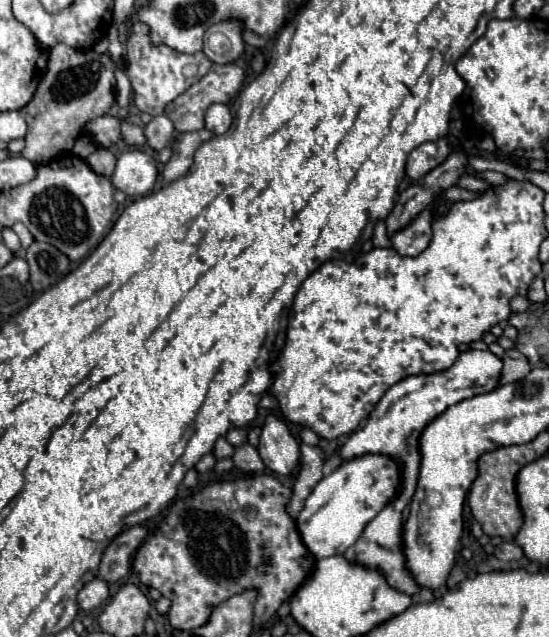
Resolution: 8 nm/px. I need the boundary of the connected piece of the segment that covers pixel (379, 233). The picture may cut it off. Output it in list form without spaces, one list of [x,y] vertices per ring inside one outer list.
[[[378,221],[374,226],[372,242],[375,248],[391,248],[392,244],[386,233],[386,225],[384,221]]]

